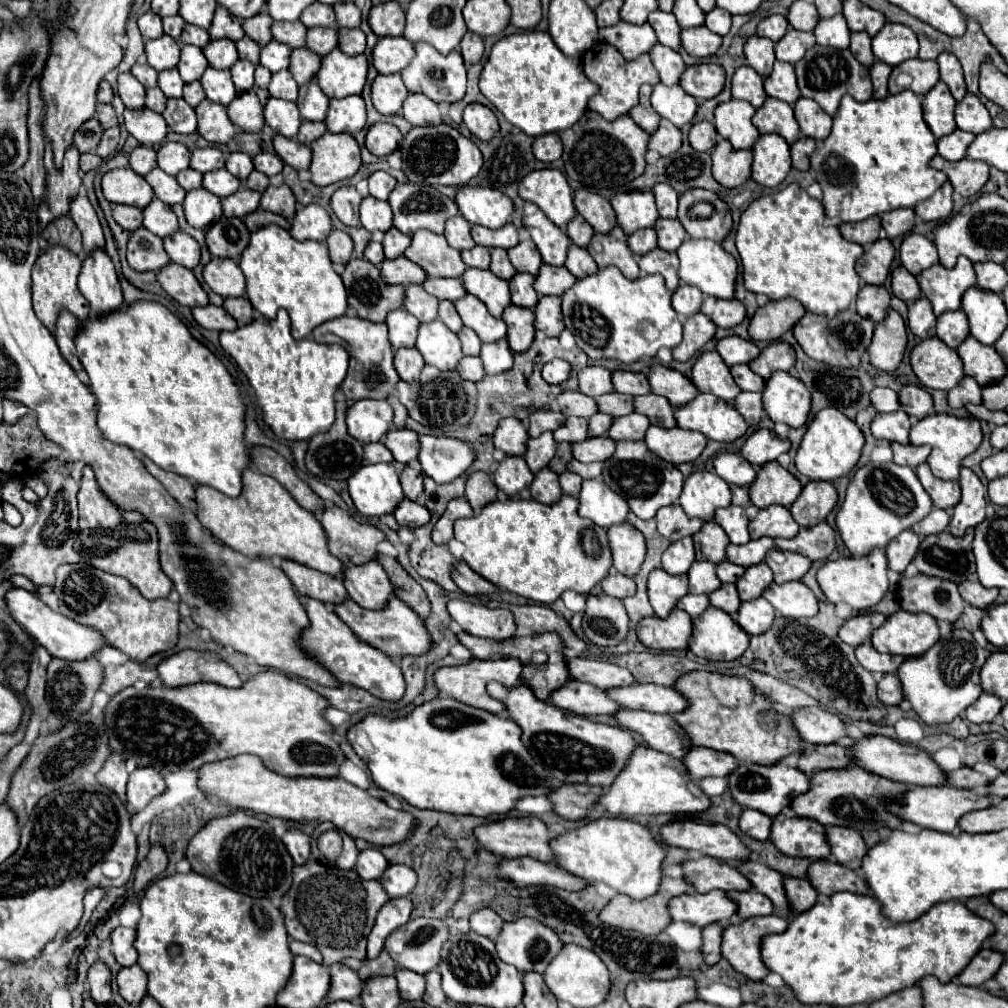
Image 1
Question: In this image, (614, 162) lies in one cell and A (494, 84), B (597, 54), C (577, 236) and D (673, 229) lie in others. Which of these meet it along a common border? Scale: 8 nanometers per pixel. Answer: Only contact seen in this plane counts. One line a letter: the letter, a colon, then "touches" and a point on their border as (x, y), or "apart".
A: touches (573, 124)
B: touches (606, 118)
C: apart
D: apart

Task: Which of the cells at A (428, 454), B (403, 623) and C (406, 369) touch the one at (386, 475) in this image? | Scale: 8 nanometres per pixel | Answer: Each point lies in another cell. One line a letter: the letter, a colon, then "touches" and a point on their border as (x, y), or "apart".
A: apart
B: apart
C: apart

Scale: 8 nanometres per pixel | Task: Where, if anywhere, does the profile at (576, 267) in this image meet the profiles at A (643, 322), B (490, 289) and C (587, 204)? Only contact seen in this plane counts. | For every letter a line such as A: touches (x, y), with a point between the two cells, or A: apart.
A: touches (589, 274)
B: apart
C: apart

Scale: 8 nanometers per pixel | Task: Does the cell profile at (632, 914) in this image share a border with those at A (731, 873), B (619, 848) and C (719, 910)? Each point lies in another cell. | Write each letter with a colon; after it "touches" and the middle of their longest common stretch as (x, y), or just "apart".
A: touches (687, 882)
B: touches (645, 896)
C: touches (668, 903)

